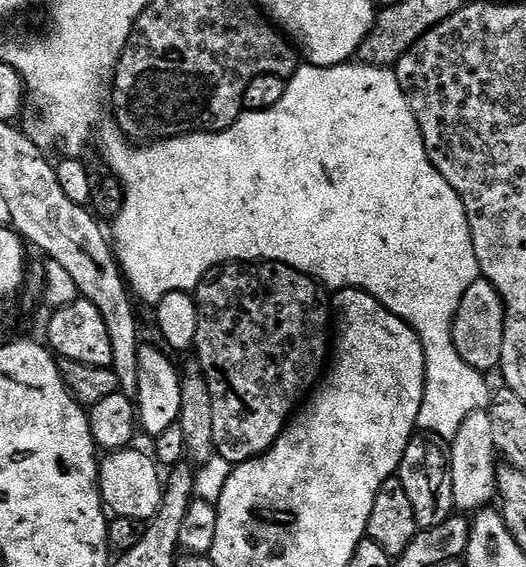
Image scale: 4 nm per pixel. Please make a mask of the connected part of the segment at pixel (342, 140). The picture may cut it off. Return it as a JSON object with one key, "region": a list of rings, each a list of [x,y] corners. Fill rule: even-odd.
{"region":[[[302,64],[287,81],[284,96],[280,96],[280,104],[276,104],[276,108],[260,112],[243,112],[227,130],[221,130],[219,134],[180,134],[139,146],[131,144],[117,129],[111,128],[102,134],[102,158],[110,169],[109,173],[121,182],[123,192],[123,206],[112,222],[112,249],[118,259],[118,265],[122,267],[129,289],[135,295],[138,293],[144,301],[156,304],[172,292],[193,292],[197,290],[203,278],[227,264],[279,262],[308,275],[331,291],[352,289],[368,292],[376,301],[384,304],[384,308],[391,310],[397,318],[412,327],[418,339],[422,341],[426,361],[426,387],[424,400],[420,404],[417,425],[419,431],[449,444],[453,442],[456,432],[460,432],[460,424],[464,424],[464,420],[468,420],[472,412],[489,411],[492,386],[482,379],[485,378],[483,371],[460,360],[460,352],[456,352],[452,340],[456,308],[460,308],[464,292],[468,292],[468,288],[480,276],[476,252],[472,248],[468,216],[464,212],[460,196],[456,196],[448,180],[444,180],[444,176],[440,176],[440,172],[432,168],[428,152],[424,148],[424,140],[420,136],[420,128],[416,124],[416,116],[412,116],[412,108],[408,108],[408,100],[393,69],[365,64]]]}

